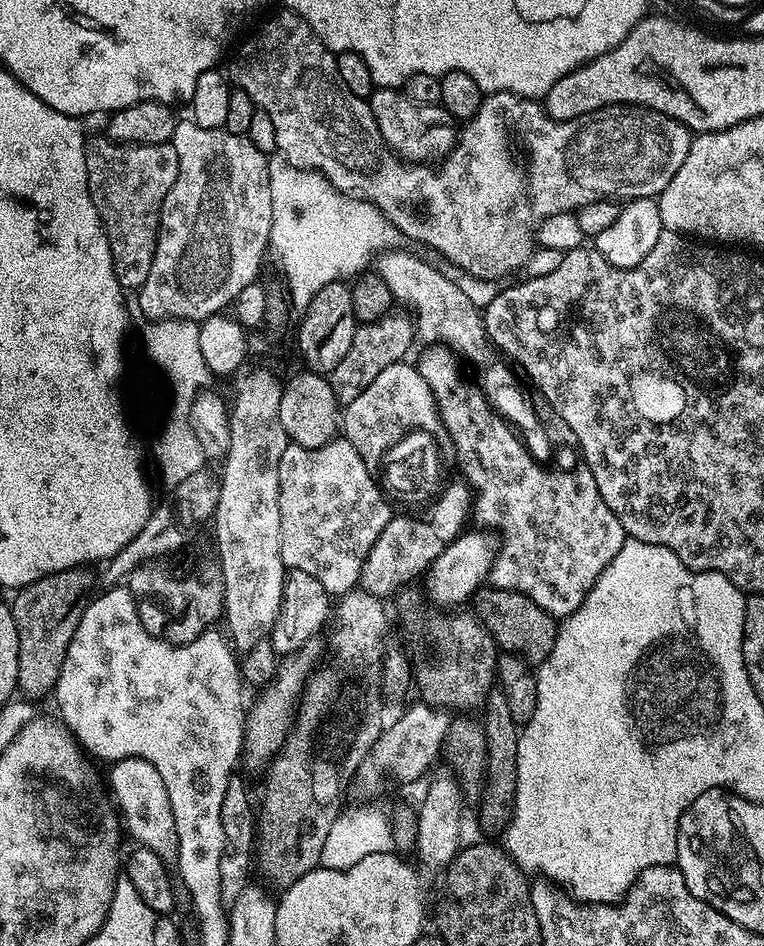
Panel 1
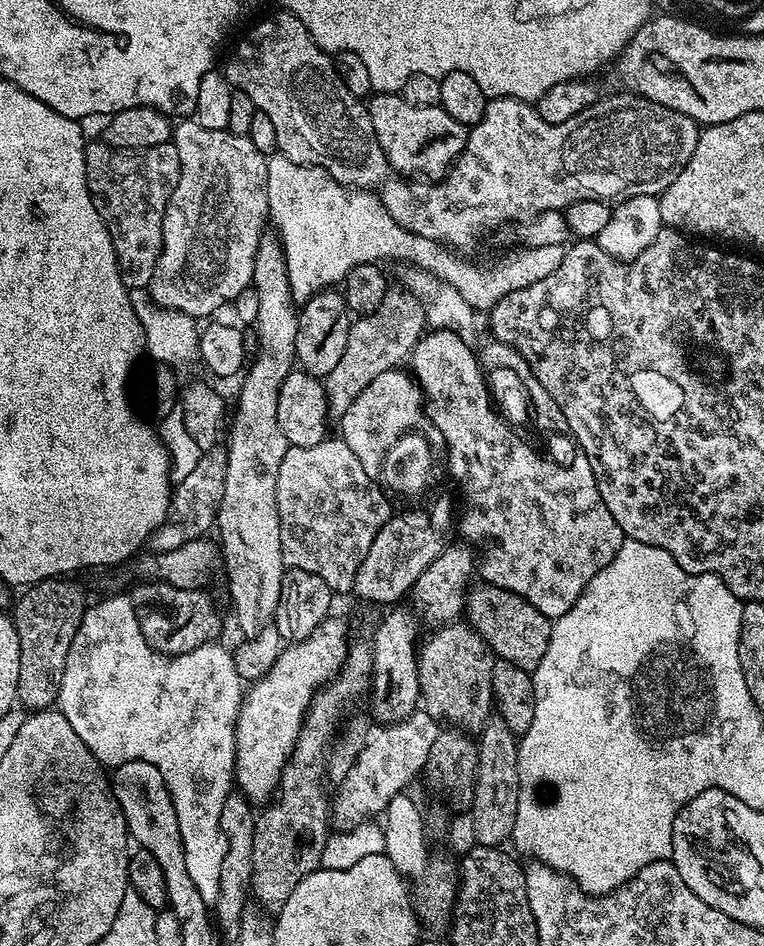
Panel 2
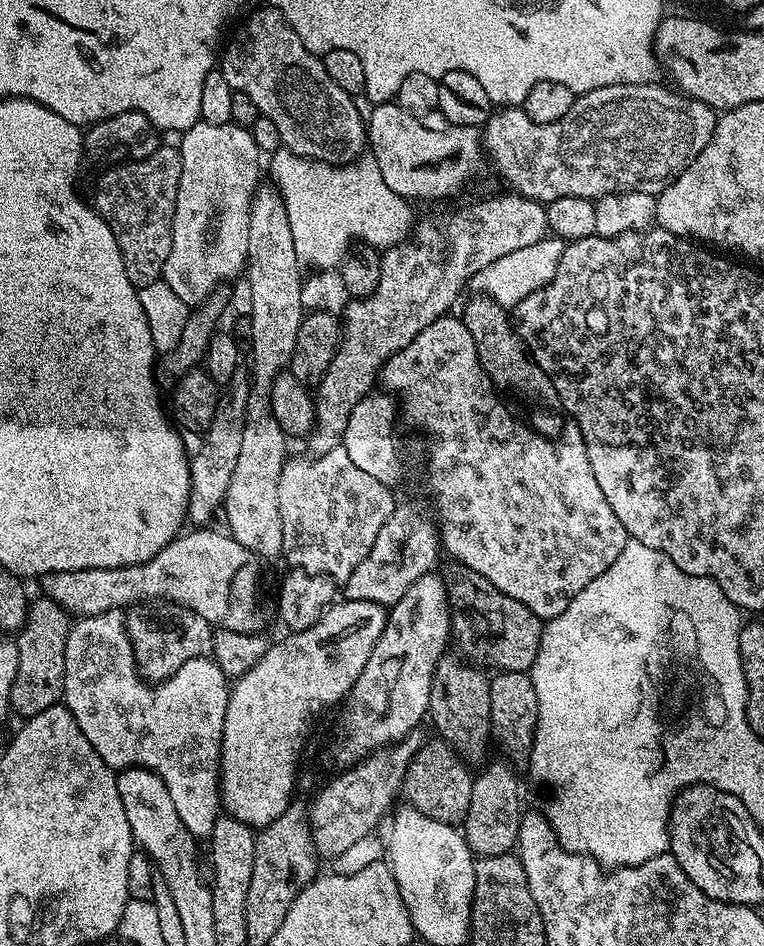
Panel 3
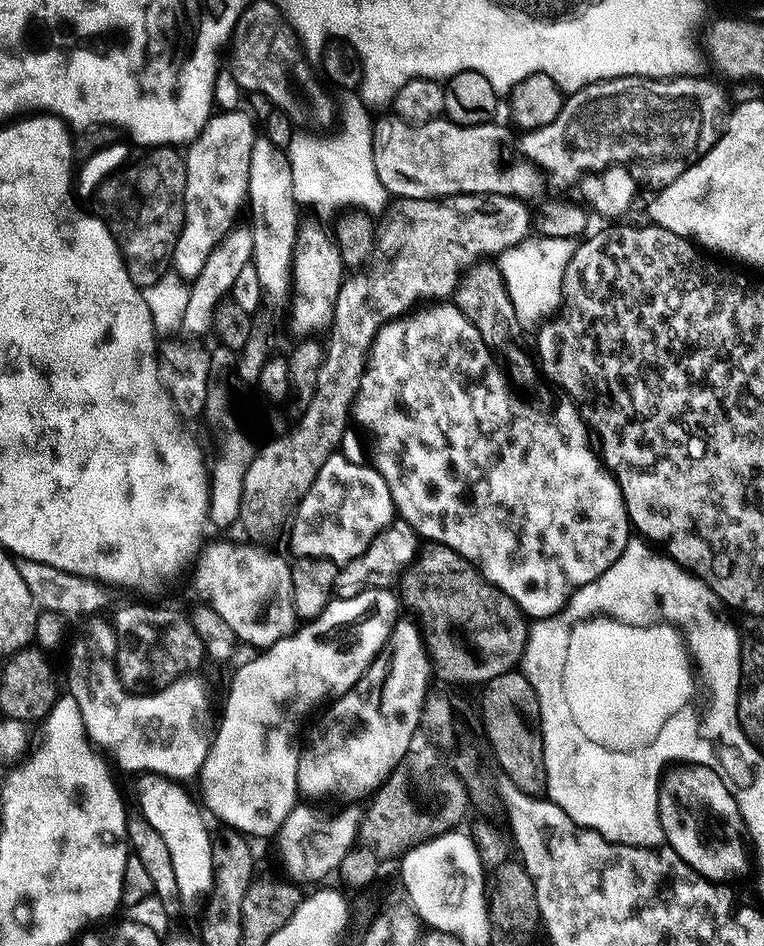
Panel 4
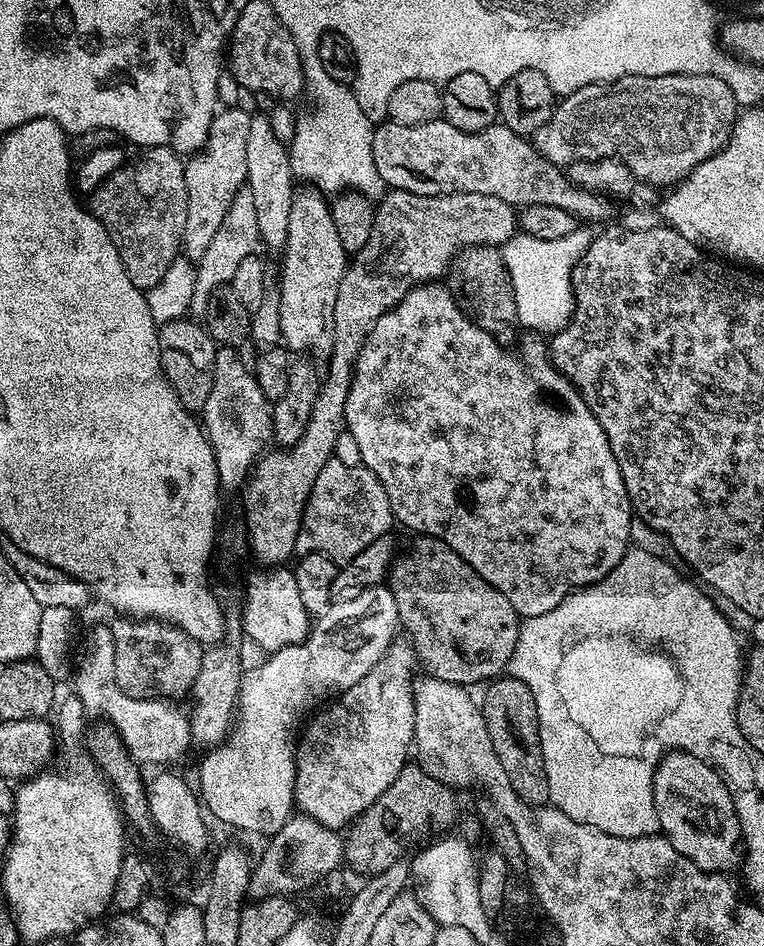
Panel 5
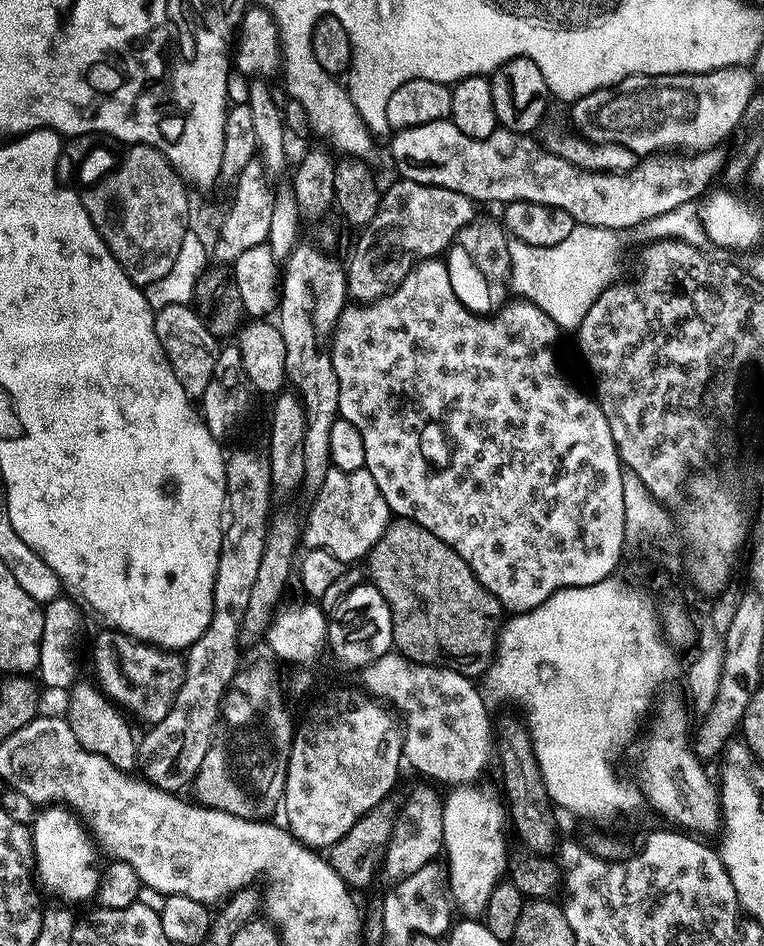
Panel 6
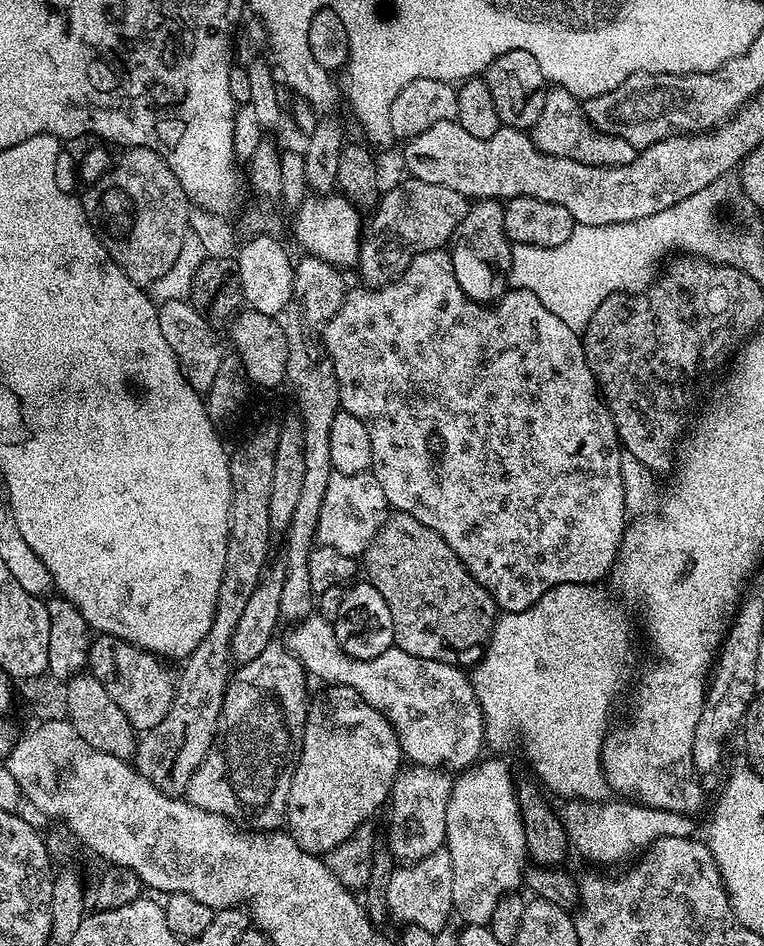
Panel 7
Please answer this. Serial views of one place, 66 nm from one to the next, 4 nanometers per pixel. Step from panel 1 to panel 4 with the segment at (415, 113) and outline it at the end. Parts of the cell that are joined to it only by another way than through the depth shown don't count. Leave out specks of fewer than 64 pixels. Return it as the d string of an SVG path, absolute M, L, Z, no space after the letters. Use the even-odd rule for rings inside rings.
M395 114L387 115L373 123L372 153L374 170L378 170L378 178L389 197L435 200L441 196L514 196L517 200L532 202L532 199L535 201L541 195L541 175L531 163L523 162L517 156L513 145L512 148L508 145L507 134L496 122L466 126L441 118L425 124L408 124Z

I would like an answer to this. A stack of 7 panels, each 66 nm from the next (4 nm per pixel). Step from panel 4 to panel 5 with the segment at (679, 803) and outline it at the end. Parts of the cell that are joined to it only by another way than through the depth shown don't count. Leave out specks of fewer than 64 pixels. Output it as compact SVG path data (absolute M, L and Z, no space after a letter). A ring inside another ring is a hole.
M672 750L656 767L652 782L656 816L659 820L659 827L668 841L704 872L731 873L731 868L735 864L737 867L742 860L742 836L739 831L734 830L738 824L735 802L724 777L711 764L698 759L691 752Z

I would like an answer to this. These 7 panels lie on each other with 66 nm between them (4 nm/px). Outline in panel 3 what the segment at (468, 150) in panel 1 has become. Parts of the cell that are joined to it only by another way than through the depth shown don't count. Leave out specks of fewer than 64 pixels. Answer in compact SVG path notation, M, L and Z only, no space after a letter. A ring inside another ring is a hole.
M258 8L243 17L244 25L233 34L228 49L225 52L223 49L219 57L218 70L233 90L247 94L253 100L254 106L258 106L260 115L270 118L270 122L278 126L281 145L287 151L308 160L322 160L325 164L337 166L359 161L360 151L365 151L366 148L366 120L362 112L360 116L357 101L349 92L342 90L342 86L330 79L323 59L312 52L298 34L294 34L294 26L286 22L286 18L277 8ZM660 82L650 84L615 84L614 86L602 86L589 92L582 92L573 99L570 110L566 110L566 114L562 118L558 118L558 122L550 122L549 124L535 124L524 112L523 107L501 107L499 110L493 111L492 117L487 124L483 125L483 151L486 153L487 159L489 156L492 159L493 166L500 171L501 178L512 187L509 189L513 193L527 196L529 200L538 200L545 206L554 198L566 198L567 196L577 196L578 198L595 201L601 196L645 192L647 196L655 197L663 192L668 185L673 184L682 174L682 170L686 170L696 161L698 154L702 154L702 150L710 142L710 138L714 134L718 119L717 113L706 102L698 102L693 96L686 96L675 87L667 87L663 88Z

